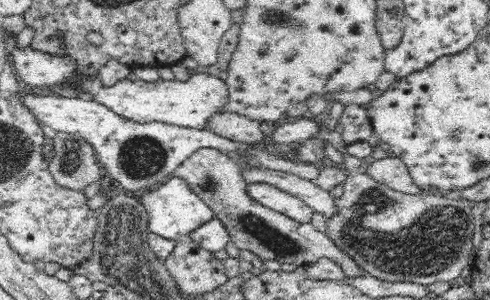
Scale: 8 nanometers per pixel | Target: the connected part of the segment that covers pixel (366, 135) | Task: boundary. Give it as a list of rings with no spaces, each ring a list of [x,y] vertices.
[[[356,103],[344,104],[343,112],[339,118],[342,123],[342,142],[350,146],[355,142],[368,142],[373,148],[381,145],[381,140],[373,131],[367,107]]]

